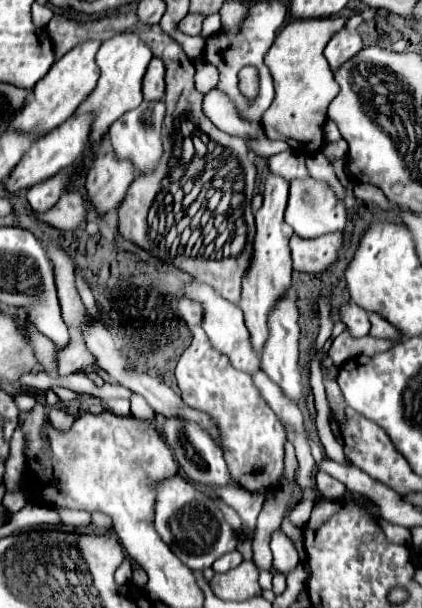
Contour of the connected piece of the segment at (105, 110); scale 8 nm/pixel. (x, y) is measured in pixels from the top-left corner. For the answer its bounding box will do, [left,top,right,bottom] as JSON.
[77,33,151,149]

